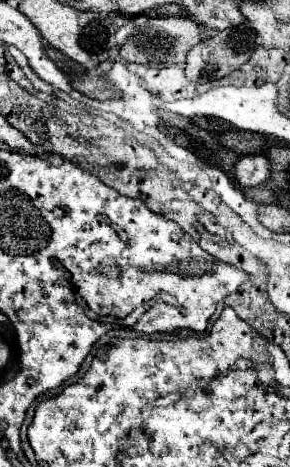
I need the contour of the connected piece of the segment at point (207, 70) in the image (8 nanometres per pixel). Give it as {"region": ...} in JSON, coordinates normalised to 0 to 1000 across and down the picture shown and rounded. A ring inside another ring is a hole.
{"region":[[[838,51],[824,60],[783,60],[769,69],[748,69],[741,77],[686,90],[679,99],[666,99],[645,111],[645,141],[638,141],[638,158],[659,176],[728,176],[728,171],[755,171],[783,158],[797,158],[803,150],[831,146],[872,116],[879,107],[879,69],[866,64],[866,51]]]}

